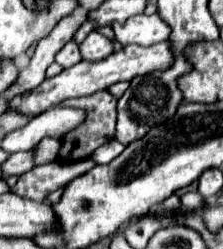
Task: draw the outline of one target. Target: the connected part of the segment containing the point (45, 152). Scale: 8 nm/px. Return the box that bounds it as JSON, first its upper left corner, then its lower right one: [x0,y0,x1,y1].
[35,137,59,165]

